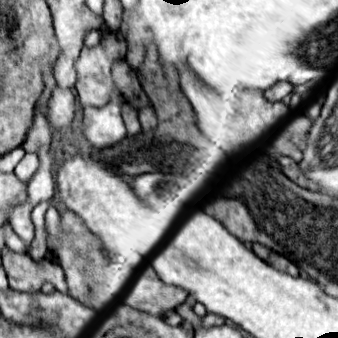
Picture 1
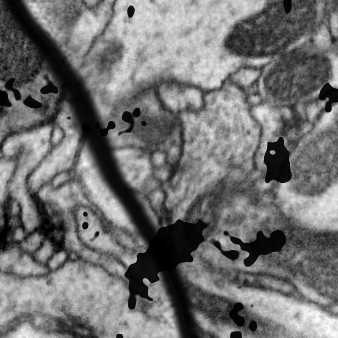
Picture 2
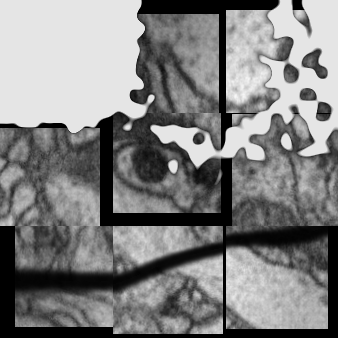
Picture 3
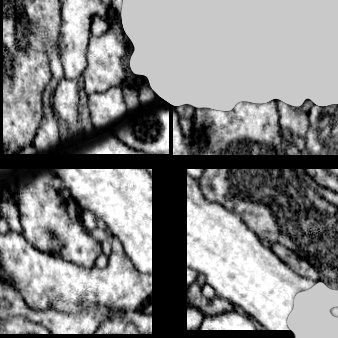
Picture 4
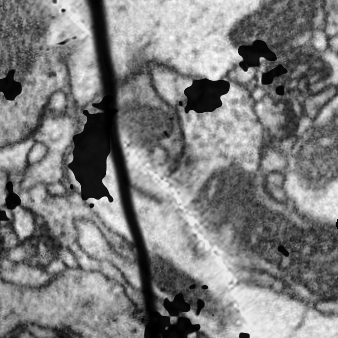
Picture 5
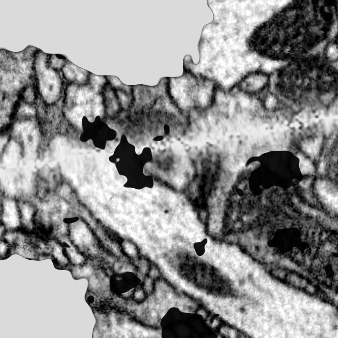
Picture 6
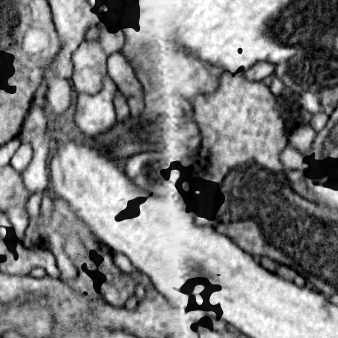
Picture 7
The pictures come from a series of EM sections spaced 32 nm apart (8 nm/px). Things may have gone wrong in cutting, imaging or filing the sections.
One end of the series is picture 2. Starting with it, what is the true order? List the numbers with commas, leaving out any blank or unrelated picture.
2, 5, 6, 7, 1, 4, 3

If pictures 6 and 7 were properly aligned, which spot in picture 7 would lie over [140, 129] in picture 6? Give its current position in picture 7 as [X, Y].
[152, 134]

